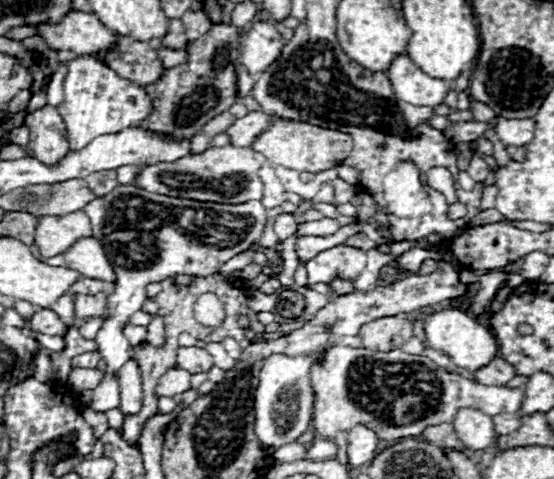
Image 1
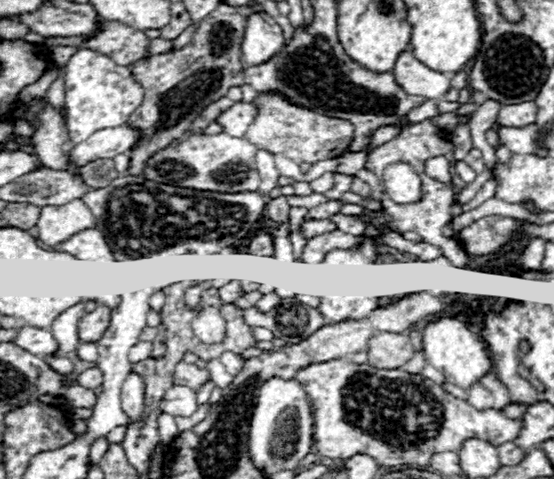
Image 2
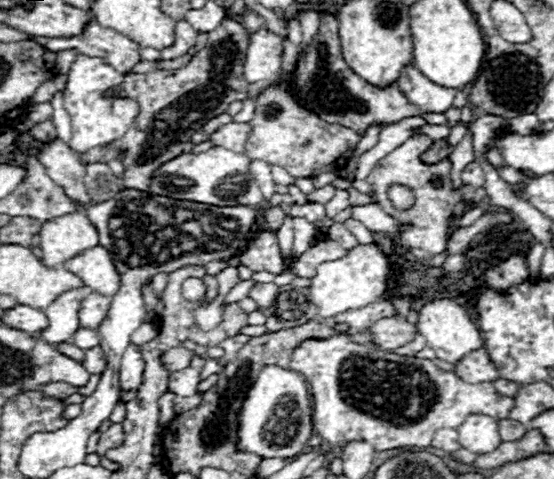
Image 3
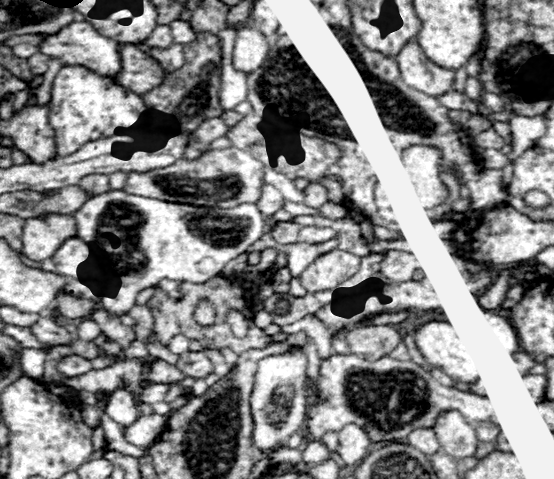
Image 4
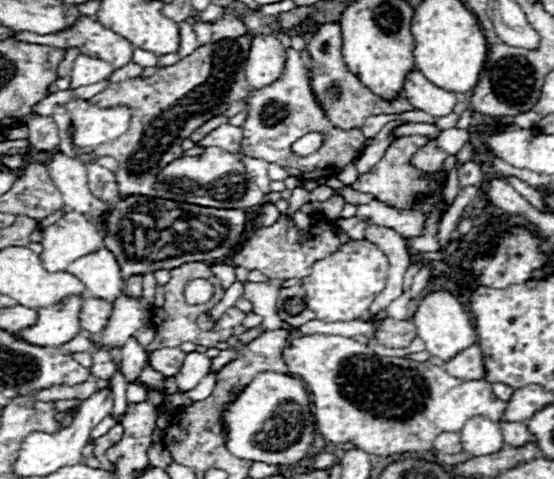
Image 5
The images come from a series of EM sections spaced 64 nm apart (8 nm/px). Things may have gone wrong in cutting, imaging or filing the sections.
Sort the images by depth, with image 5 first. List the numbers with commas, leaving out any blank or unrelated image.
5, 3, 2, 1, 4

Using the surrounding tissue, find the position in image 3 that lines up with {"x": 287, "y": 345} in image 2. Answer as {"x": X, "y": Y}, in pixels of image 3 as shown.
{"x": 286, "y": 329}

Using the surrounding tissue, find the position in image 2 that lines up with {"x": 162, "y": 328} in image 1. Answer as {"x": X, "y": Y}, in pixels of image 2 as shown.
{"x": 163, "y": 344}

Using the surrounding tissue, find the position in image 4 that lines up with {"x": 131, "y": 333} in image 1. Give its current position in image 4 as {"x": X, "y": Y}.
{"x": 124, "y": 337}

